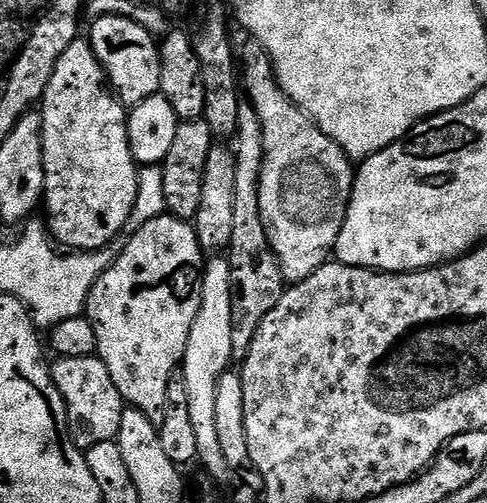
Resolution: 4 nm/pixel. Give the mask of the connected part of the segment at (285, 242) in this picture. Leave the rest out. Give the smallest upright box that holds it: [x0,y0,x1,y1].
[240,37,355,285]

